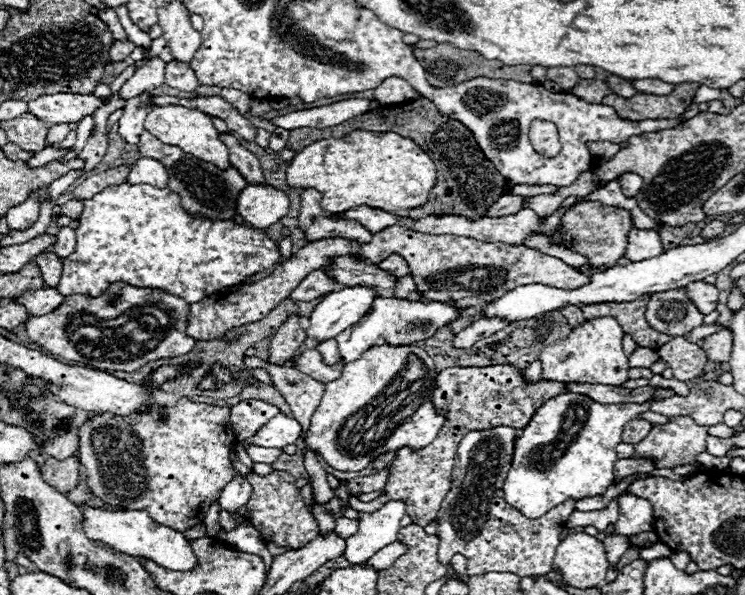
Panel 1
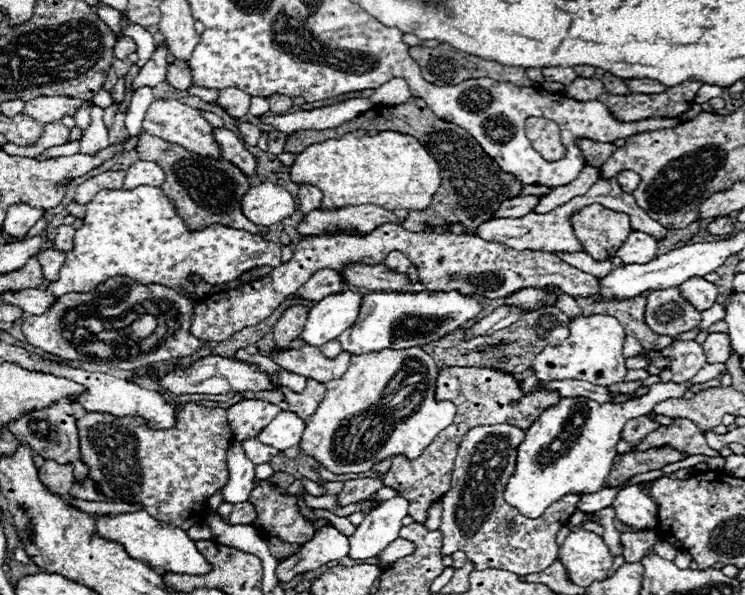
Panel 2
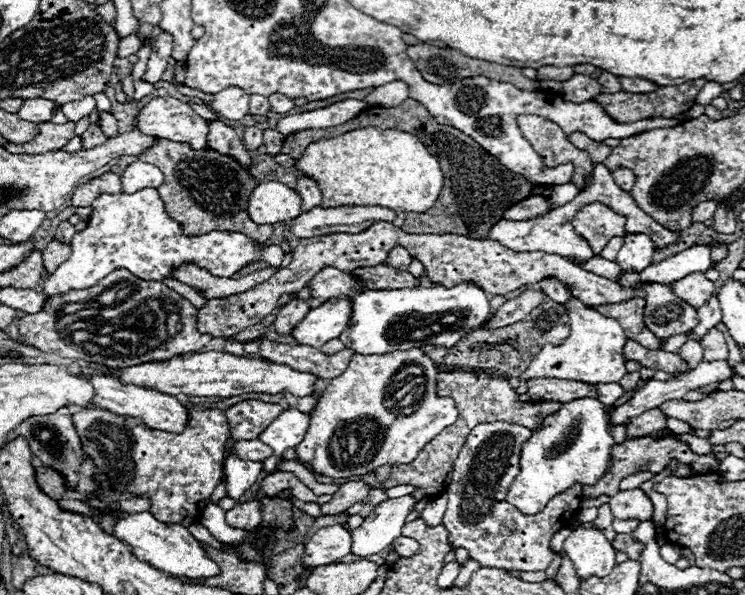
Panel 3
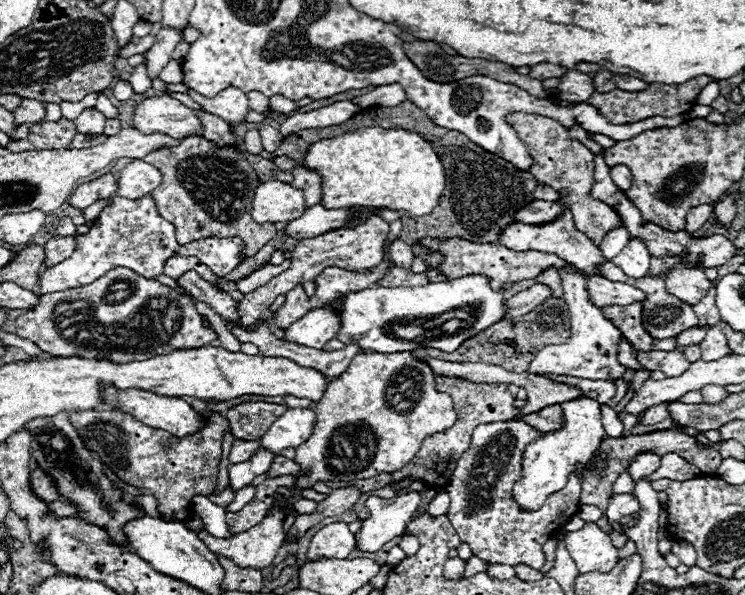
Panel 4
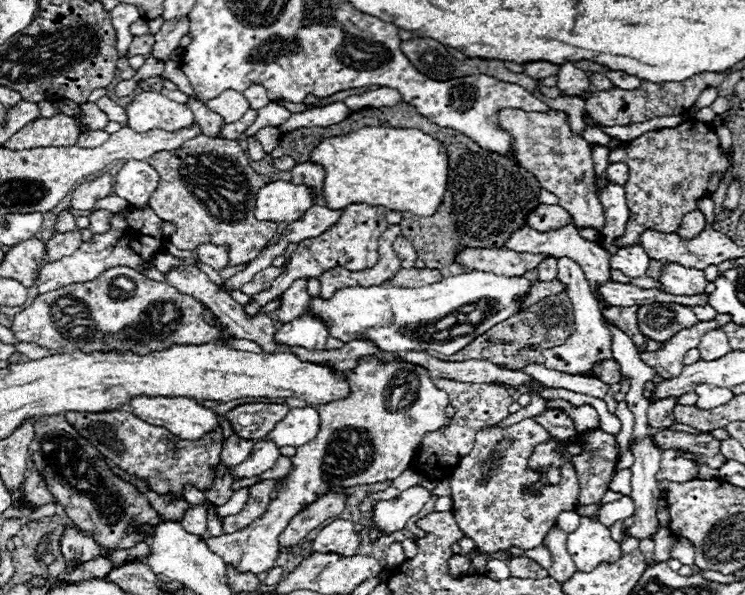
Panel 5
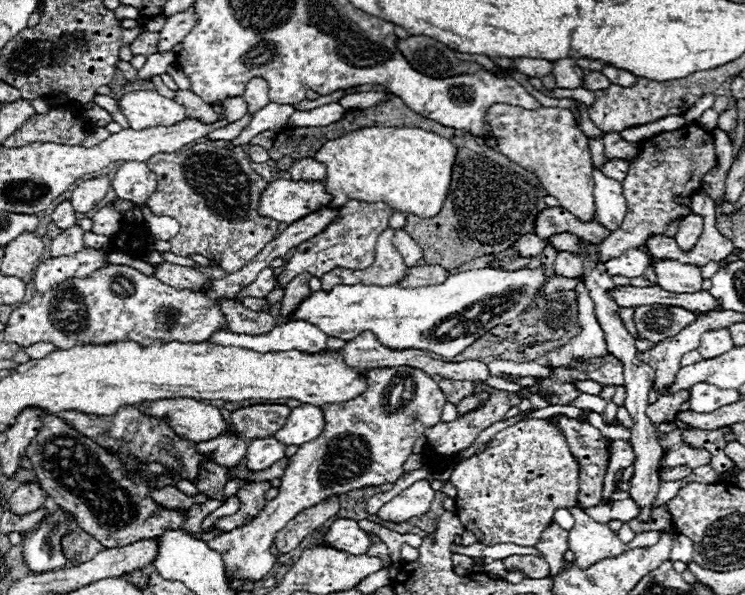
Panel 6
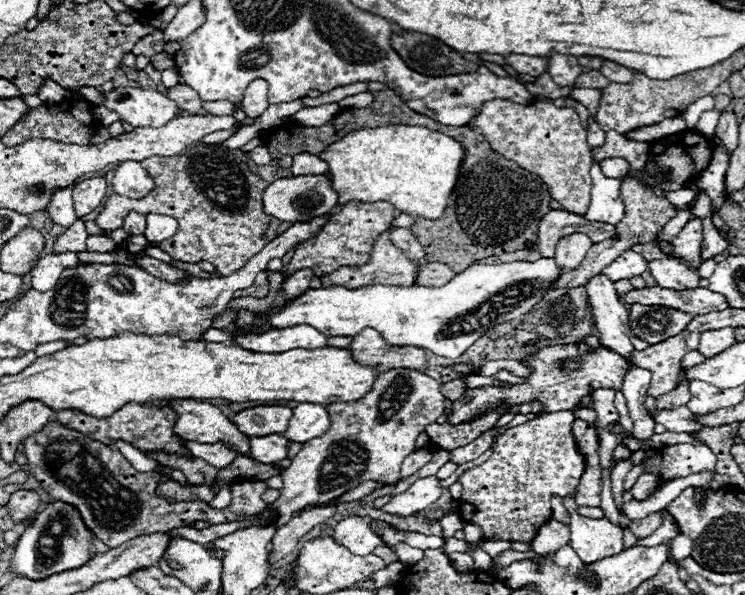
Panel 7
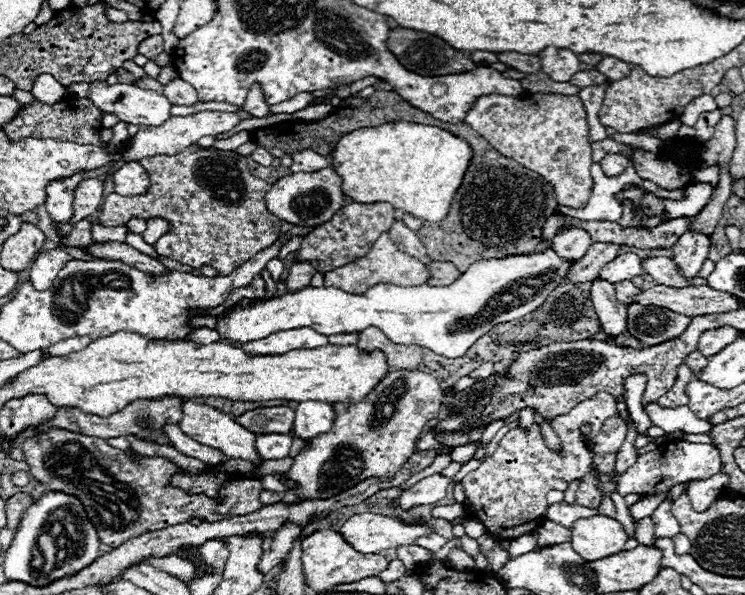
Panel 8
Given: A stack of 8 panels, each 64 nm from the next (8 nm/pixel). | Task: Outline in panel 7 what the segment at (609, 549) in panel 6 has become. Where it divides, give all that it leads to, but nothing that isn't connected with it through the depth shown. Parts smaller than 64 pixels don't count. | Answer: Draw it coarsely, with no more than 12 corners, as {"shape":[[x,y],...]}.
{"shape":[[574,496],[570,546],[586,564],[620,554],[622,528],[578,514]]}

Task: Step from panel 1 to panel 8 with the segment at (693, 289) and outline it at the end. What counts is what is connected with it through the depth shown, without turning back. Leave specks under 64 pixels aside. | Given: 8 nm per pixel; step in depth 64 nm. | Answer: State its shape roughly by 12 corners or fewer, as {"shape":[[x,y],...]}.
{"shape":[[648,258],[642,262],[658,284],[684,288],[690,280],[680,276],[672,258]]}

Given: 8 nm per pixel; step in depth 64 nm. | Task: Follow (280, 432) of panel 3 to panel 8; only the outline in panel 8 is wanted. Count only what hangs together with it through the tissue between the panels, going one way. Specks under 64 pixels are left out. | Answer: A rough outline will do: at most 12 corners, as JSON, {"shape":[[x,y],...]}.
{"shape":[[300,402],[290,436],[310,440],[332,428],[328,402]]}

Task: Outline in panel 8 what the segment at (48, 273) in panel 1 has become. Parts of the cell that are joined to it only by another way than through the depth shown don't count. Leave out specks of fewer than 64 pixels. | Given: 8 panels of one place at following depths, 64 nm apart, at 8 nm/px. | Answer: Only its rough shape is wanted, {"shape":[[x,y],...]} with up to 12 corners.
{"shape":[[80,220],[60,240],[62,246],[92,244],[90,222]]}

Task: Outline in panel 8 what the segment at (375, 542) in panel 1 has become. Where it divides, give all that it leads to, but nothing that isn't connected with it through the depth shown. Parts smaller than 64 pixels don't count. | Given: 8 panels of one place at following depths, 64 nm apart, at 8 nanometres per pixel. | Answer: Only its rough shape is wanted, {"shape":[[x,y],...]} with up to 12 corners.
{"shape":[[428,476],[404,490],[396,508],[436,504],[446,496],[450,478]]}

